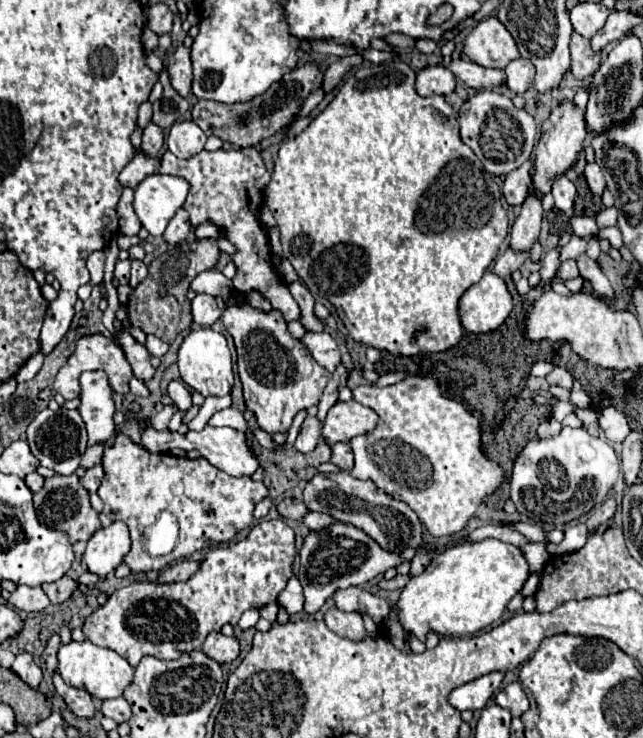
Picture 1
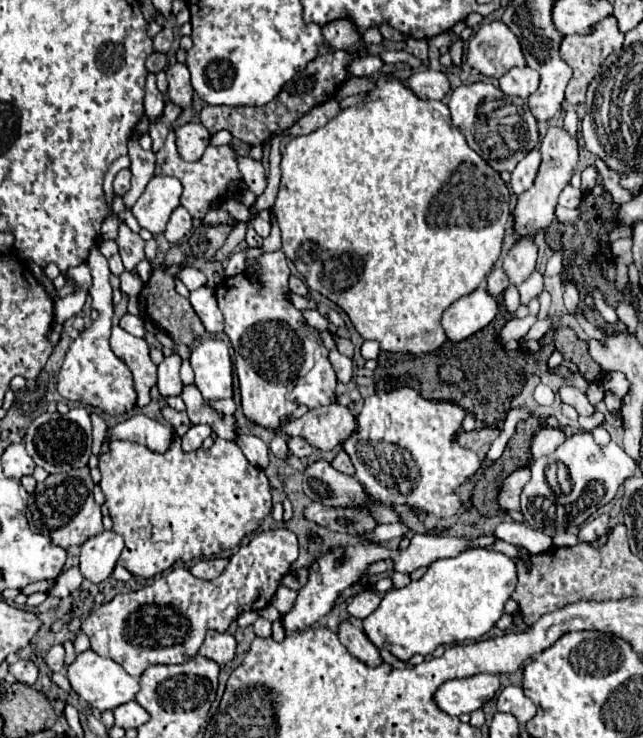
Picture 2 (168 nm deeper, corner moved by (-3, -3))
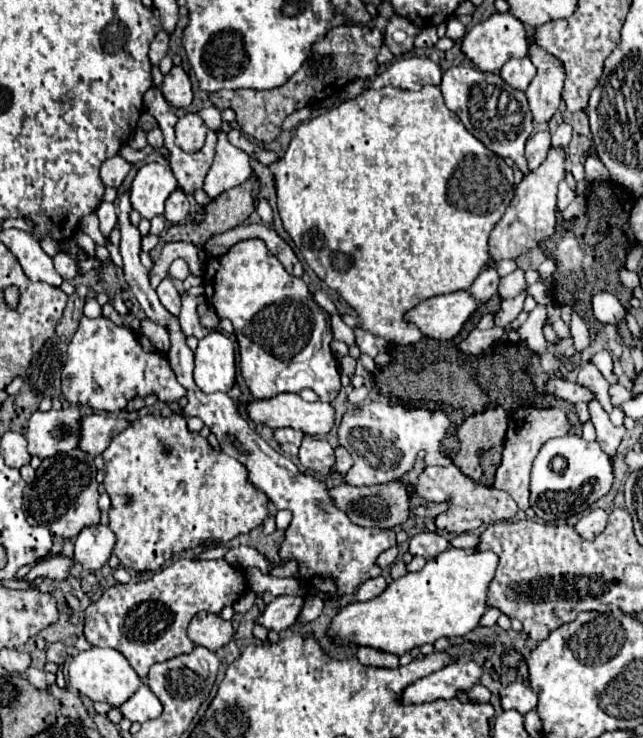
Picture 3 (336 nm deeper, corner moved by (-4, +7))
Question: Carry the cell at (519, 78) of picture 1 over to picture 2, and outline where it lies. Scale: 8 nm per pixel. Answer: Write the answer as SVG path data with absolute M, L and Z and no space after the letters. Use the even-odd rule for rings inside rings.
M529 66L523 68L511 68L501 80L499 80L501 90L507 96L519 96L519 98L527 98L529 94L533 94L539 86L539 74L535 70L531 70Z

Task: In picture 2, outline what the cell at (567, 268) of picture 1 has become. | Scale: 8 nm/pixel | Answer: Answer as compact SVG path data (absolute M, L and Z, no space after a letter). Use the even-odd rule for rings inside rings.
M567 282L565 284L565 308L569 314L575 314L577 312L577 304L579 304L579 294L577 294L577 288L573 282Z

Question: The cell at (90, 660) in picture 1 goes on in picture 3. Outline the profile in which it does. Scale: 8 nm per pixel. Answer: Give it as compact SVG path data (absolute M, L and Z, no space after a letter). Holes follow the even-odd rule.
M92 646L90 650L78 652L72 656L68 678L70 678L70 686L76 688L82 696L88 696L92 702L108 702L114 708L124 704L142 684L134 668L118 650L98 648L98 646Z

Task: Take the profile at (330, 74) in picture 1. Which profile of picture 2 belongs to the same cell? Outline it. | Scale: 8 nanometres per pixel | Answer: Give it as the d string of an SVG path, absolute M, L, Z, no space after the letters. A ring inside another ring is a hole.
M365 56L365 58L357 58L349 64L349 74L351 76L371 76L375 72L379 72L383 66L383 60L379 56Z

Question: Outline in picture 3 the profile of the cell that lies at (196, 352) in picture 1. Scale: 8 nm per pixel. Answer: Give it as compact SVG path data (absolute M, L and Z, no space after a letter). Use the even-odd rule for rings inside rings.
M212 332L198 342L194 356L196 356L194 370L196 386L206 394L230 392L236 380L232 340L220 332Z

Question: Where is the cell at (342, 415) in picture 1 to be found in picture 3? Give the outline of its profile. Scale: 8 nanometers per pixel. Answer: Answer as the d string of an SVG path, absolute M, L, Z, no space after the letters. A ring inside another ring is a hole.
M298 394L252 400L248 416L262 426L296 428L308 436L326 436L334 426L334 406L330 402L306 402Z

